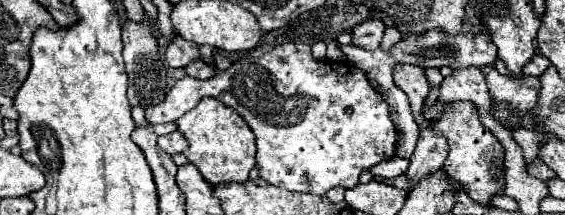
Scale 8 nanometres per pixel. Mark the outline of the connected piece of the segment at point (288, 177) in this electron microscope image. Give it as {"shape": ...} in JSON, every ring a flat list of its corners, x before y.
{"shape":[[290,41,274,47,262,57,244,57,230,69,218,71,216,77,208,81,182,77,160,103,146,109,146,119,154,125,176,121,186,111,194,109,202,97,220,99,240,113,240,117,256,135,256,163,260,167,260,177,286,191,324,195,328,189,338,185,354,187,358,185,362,171,368,171,376,163,396,155,398,131,390,119,388,103,380,97,380,93,376,93,376,89,372,89,364,77,364,71,356,69,352,63,316,61,310,53,310,47,304,43]]}

